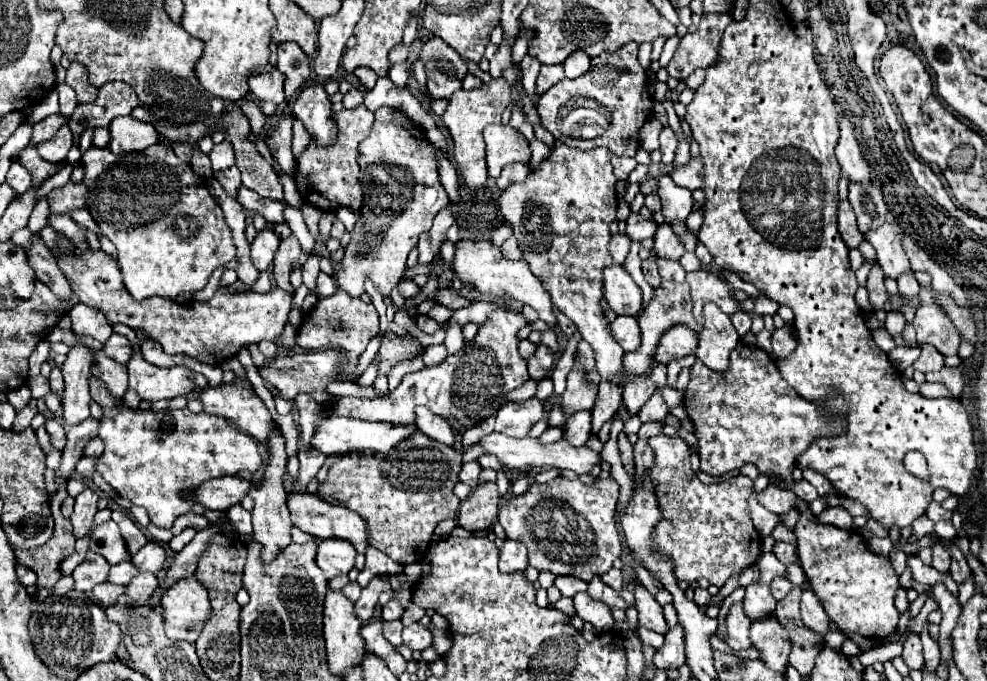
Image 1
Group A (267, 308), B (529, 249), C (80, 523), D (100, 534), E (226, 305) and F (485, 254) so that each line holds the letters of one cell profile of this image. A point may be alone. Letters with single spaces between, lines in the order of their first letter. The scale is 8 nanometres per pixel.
A E
B
C
D
F

